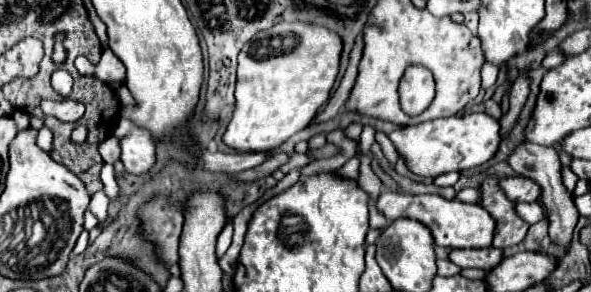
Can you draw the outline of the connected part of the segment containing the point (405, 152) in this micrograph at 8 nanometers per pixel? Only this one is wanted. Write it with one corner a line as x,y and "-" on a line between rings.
466,113
446,119
426,121
414,127
402,127
390,133
394,147
406,159
410,171
422,177
436,177
448,171
464,171
490,161
500,145
500,125
488,113

